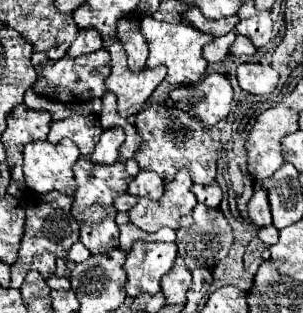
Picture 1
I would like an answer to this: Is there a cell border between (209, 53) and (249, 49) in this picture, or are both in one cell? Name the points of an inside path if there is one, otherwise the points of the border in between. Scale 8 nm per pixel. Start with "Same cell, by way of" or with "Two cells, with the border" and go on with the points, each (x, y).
Two cells, with the border (230, 57), (229, 48), (230, 45), (232, 45), (232, 43), (234, 43), (234, 41), (236, 40), (237, 34)

